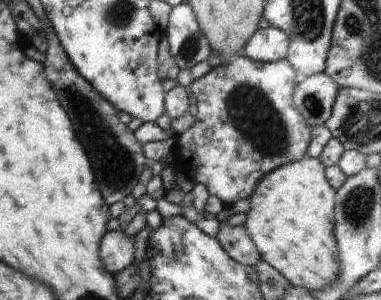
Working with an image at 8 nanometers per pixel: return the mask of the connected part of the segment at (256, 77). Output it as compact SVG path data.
M242 54L234 56L230 62L211 67L204 77L194 79L188 86L198 113L194 124L175 136L178 147L182 144L182 148L192 148L191 160L194 160L196 166L194 180L206 186L209 196L217 196L224 206L231 206L242 198L249 198L265 174L306 156L311 141L311 126L297 111L293 101L298 81L299 75L286 59L265 63Z

